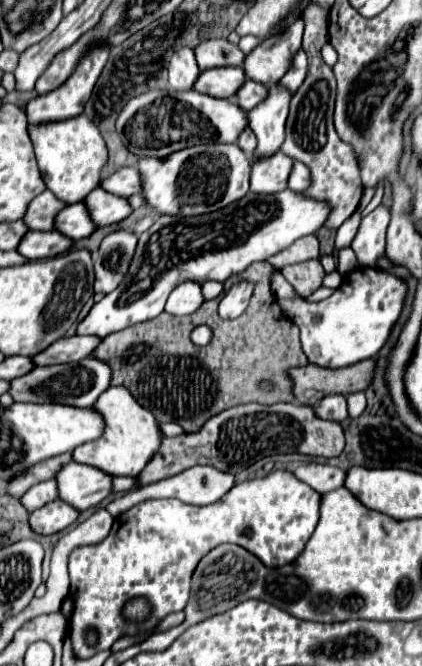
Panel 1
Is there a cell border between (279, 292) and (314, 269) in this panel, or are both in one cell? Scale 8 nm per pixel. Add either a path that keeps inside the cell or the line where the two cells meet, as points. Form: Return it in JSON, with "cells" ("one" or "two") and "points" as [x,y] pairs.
{"cells":"two","points":[[281,271],[282,275],[286,278],[286,281],[288,281],[288,283],[292,285],[292,287],[296,290],[296,293],[299,293],[301,297]]}

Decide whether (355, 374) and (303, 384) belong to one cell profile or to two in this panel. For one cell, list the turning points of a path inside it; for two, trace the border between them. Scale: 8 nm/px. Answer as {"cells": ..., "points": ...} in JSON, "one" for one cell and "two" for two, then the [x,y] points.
{"cells":"one","points":[[329,383]]}

